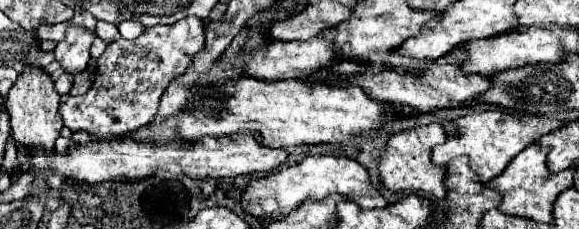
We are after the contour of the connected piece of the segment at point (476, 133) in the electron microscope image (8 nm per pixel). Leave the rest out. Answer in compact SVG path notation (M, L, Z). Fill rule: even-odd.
M483 111L483 113L469 113L465 117L459 117L455 121L443 123L445 127L445 143L435 145L431 149L431 161L437 165L445 165L445 159L467 155L469 167L473 173L477 173L481 183L487 183L491 177L497 177L511 157L521 153L527 145L531 145L535 139L543 137L545 133L559 129L563 123L557 119L547 117L535 117L535 115L523 115L523 113L503 113L503 111Z

